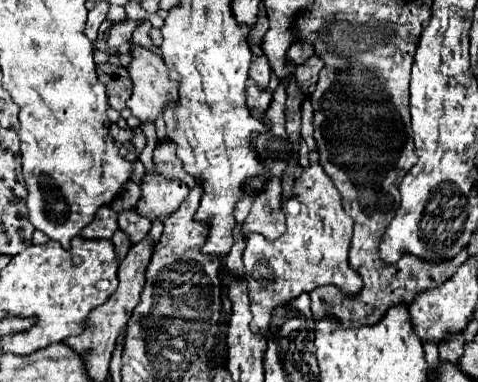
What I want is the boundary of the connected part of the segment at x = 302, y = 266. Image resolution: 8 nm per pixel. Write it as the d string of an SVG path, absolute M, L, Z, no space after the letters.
M317 151L309 153L311 167L303 169L303 175L294 183L293 193L284 204L286 231L277 241L265 241L261 235L249 235L243 251L245 279L249 281L251 301L251 329L267 335L269 321L275 307L289 303L301 293L311 293L321 285L335 285L347 297L361 291L363 281L347 265L349 243L353 235L353 219L343 211L341 195L333 181L319 165Z

